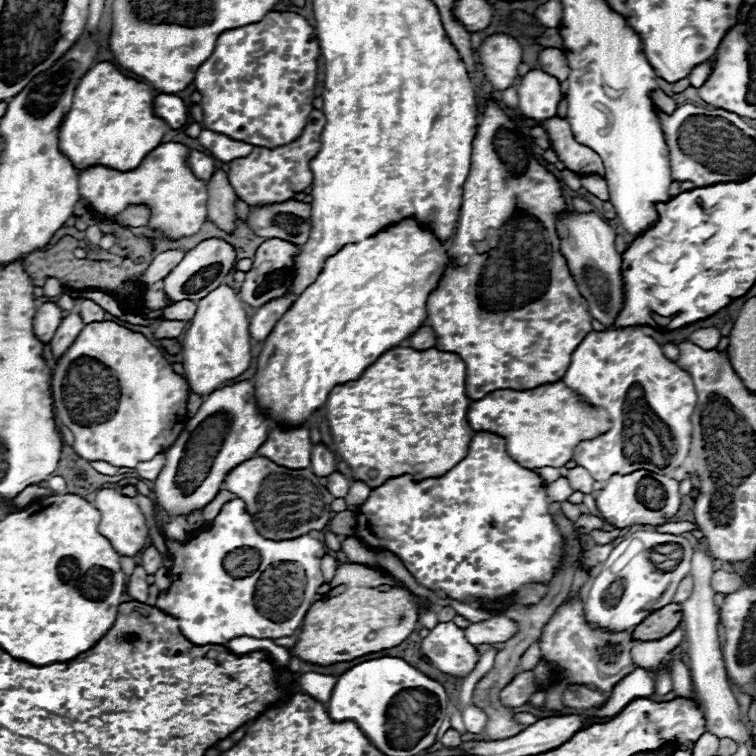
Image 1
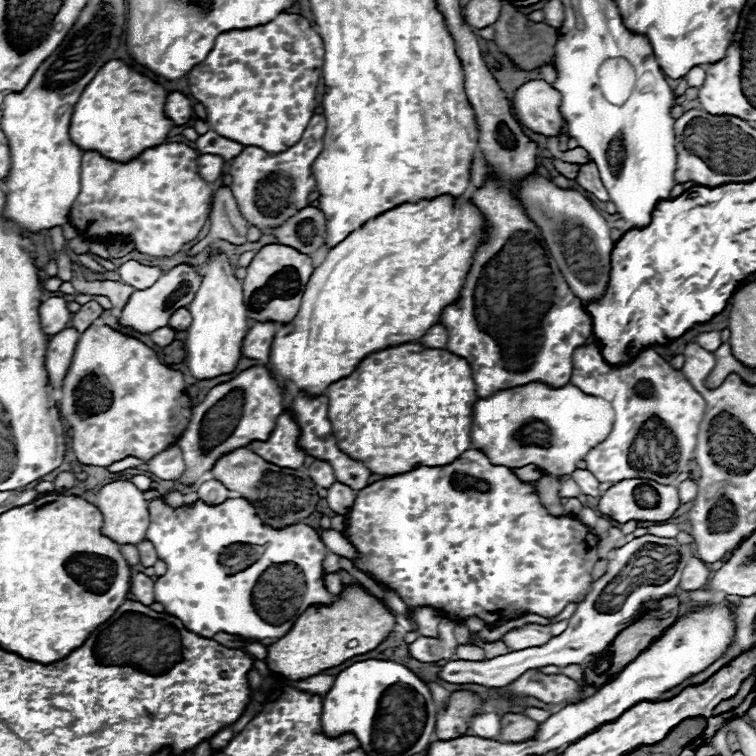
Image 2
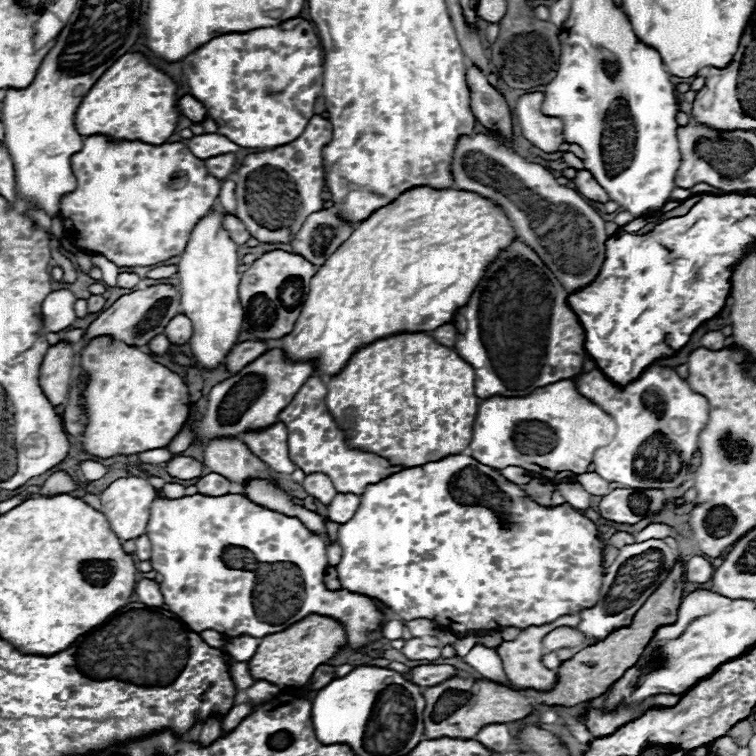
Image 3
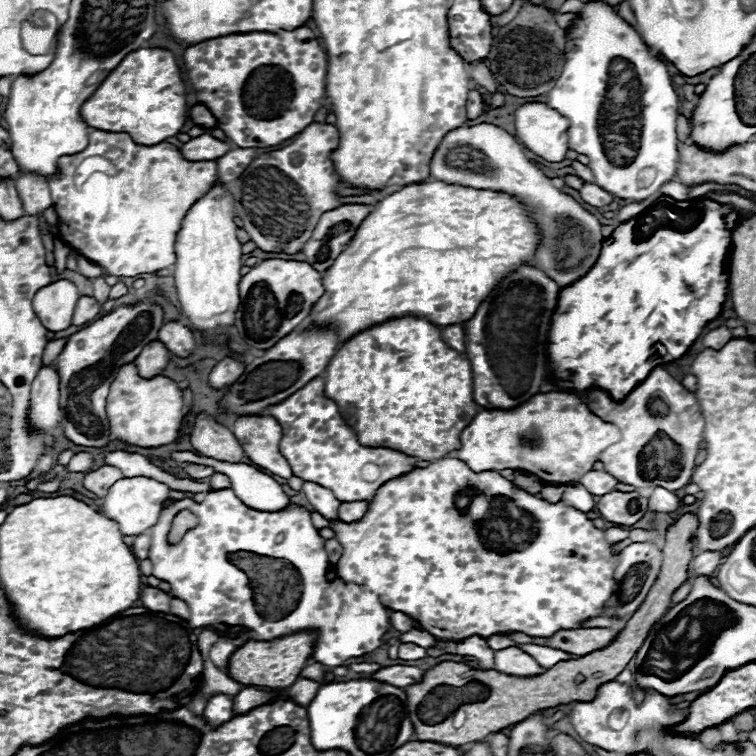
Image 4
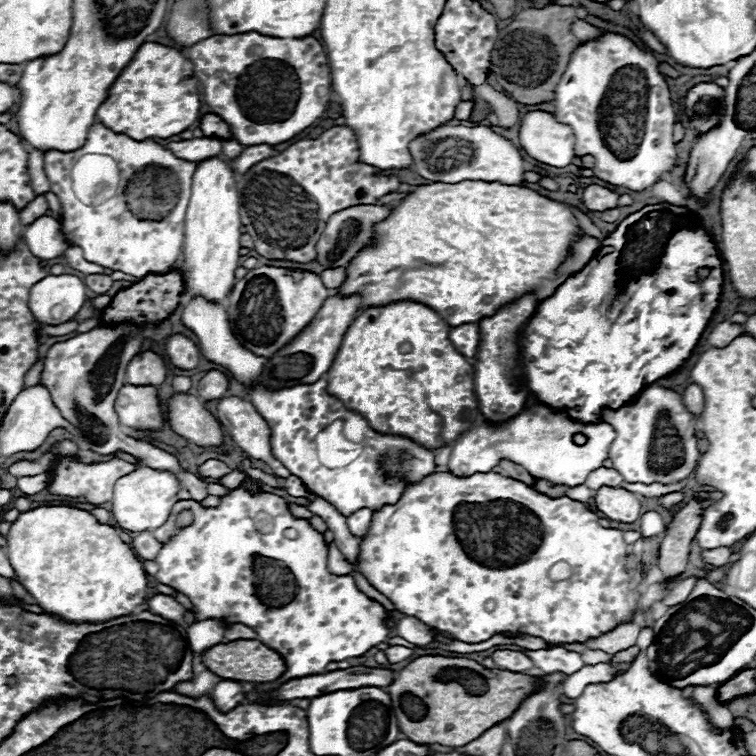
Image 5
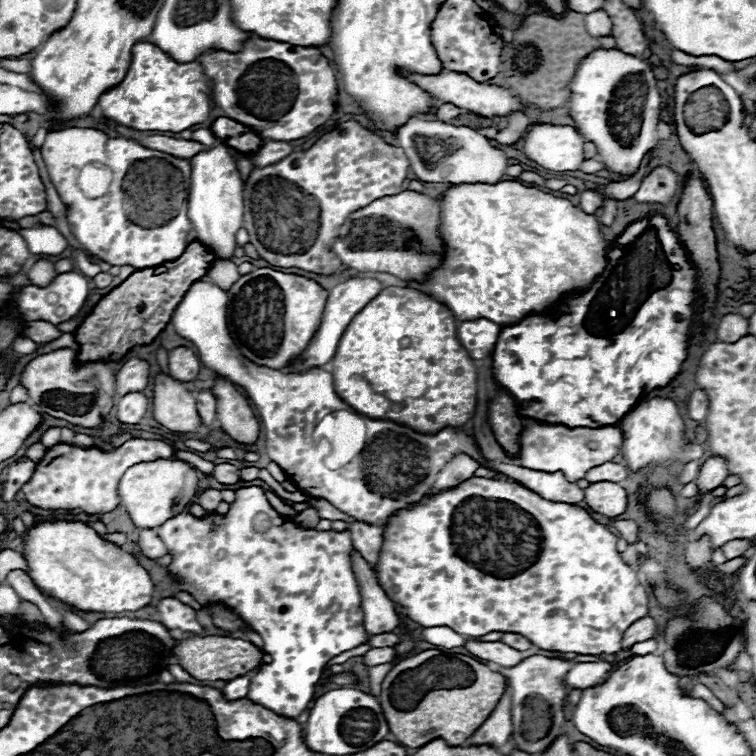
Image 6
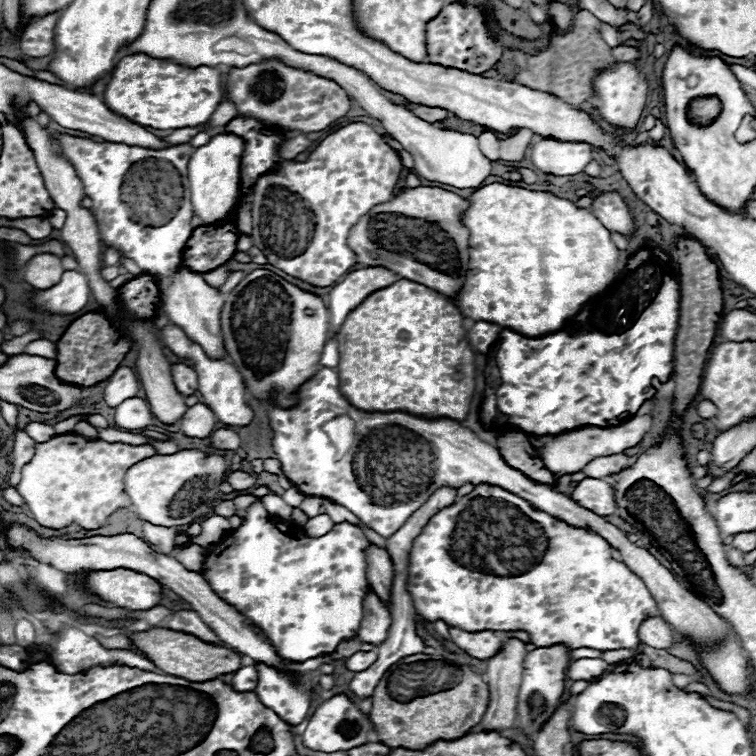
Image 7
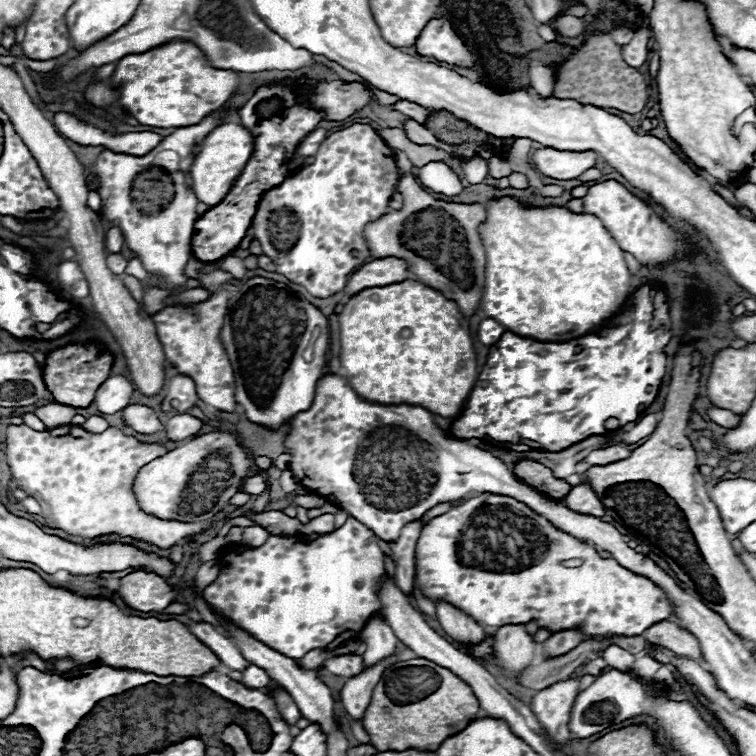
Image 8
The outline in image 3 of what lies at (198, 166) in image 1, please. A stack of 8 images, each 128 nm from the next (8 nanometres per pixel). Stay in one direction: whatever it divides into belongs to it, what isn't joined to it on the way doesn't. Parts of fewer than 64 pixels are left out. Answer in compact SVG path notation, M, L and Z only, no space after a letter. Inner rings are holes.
M222 154L218 158L208 158L208 160L204 160L204 166L208 168L208 172L214 178L224 180L224 178L228 178L234 172L234 168L236 168L236 156L234 154Z

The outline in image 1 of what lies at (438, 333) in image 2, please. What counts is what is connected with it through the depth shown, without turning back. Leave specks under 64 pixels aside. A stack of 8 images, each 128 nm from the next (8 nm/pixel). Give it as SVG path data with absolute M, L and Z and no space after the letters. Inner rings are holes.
M422 326L422 328L418 328L418 330L406 340L406 344L408 344L410 348L414 348L414 350L428 350L428 348L432 348L432 346L436 344L436 334L434 334L434 330L432 330L430 326Z

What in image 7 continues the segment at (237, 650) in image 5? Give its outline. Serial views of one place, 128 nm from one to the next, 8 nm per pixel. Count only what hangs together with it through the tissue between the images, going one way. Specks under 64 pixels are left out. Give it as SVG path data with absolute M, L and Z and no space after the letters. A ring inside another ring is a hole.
M168 628L140 632L136 636L136 644L140 650L144 650L150 656L150 660L160 670L180 676L180 678L186 678L190 682L206 682L206 680L214 680L218 676L236 672L240 668L240 658L242 658L232 648L210 644L192 634L184 634L184 632L176 632L176 630L168 630Z

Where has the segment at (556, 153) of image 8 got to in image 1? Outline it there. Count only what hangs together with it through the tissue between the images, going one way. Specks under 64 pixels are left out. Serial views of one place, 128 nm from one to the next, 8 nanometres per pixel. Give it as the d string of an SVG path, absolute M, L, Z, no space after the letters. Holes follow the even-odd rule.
M530 70L518 86L518 108L522 114L534 120L546 120L556 116L562 102L562 86L544 70Z

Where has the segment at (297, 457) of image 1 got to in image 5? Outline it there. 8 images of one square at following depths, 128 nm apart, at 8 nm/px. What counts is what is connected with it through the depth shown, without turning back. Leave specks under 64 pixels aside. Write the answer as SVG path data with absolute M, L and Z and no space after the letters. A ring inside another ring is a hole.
M236 396L222 398L218 404L218 422L230 434L230 438L248 454L248 458L264 462L280 478L290 476L288 468L272 456L270 426L250 402L244 402Z

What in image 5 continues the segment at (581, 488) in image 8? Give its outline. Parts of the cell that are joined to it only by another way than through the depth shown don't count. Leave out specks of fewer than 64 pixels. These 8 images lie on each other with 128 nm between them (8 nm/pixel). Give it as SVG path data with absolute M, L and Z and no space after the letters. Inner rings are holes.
M602 486L598 494L594 496L596 508L608 518L616 522L636 522L640 518L640 498L624 488L610 490L608 486Z

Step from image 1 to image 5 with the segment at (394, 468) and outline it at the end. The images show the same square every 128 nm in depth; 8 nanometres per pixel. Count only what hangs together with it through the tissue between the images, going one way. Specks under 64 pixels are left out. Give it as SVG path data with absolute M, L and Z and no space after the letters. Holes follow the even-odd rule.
M396 302L360 312L344 334L334 366L326 372L328 392L342 400L348 410L366 418L370 428L380 434L404 436L428 450L448 446L464 430L482 420L474 394L474 368L462 354L458 354L458 350L454 350L448 340L450 330L452 328L432 308L418 302Z

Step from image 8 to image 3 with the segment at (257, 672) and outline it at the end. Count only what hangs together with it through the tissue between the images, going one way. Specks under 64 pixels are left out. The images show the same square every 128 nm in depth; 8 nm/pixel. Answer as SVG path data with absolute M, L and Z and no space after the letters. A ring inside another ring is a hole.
M210 716L200 732L200 744L210 746L214 740L218 740L222 734L222 720L218 716Z

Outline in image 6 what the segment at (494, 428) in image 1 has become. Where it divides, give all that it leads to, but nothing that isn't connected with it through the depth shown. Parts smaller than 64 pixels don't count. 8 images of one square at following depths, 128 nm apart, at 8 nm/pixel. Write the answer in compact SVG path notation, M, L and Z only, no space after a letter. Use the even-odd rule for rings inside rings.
M530 420L528 426L522 428L520 432L520 456L518 456L518 466L522 468L530 468L530 470L538 470L538 472L564 472L568 482L578 482L584 478L584 474L594 468L600 466L604 462L610 462L618 450L622 446L622 434L616 426L600 426L600 428L582 428L582 434L576 434L572 428L562 426L562 424L546 424L540 420ZM458 454L454 456L438 474L436 484L432 488L432 494L436 494L438 490L446 490L450 486L458 486L458 482L464 482L468 478L474 476L474 472L480 468L480 462L474 460L468 454Z

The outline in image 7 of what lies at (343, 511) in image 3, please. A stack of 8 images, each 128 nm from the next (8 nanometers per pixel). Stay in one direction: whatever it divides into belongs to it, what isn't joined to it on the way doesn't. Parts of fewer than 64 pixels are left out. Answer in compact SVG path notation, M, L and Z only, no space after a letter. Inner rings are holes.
M370 544L366 550L366 578L368 584L374 588L374 592L390 606L390 590L392 590L392 560L386 548L380 548L376 544Z

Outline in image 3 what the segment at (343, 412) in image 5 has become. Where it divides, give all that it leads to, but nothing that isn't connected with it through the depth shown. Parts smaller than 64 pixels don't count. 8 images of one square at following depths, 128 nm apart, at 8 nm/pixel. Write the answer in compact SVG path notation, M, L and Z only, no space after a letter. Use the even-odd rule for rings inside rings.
M310 376L306 384L298 390L294 400L278 414L278 420L286 424L288 428L288 450L290 460L302 468L306 474L312 472L324 472L334 482L336 492L342 494L356 494L360 496L368 484L376 484L390 474L394 474L398 468L386 462L384 458L378 458L374 454L362 454L358 450L350 450L346 446L344 434L338 430L336 422L332 420L328 406L326 406L326 386L320 378Z

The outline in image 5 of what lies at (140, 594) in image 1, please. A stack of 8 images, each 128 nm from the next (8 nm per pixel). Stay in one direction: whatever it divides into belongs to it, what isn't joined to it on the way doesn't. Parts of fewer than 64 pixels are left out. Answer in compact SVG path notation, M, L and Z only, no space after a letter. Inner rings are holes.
M156 594L148 600L148 608L154 614L162 614L162 618L170 618L172 622L182 622L184 616L184 606L178 604L172 596Z

